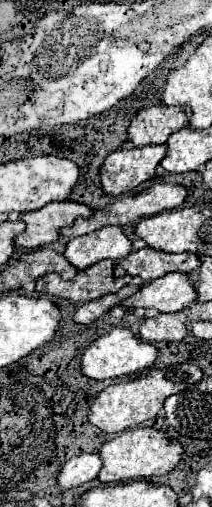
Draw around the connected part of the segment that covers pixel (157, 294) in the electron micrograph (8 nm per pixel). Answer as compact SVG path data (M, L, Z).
M171 272L143 284L141 290L125 298L119 306L129 310L145 308L157 312L179 312L191 302L195 302L195 288L191 286L189 276Z

